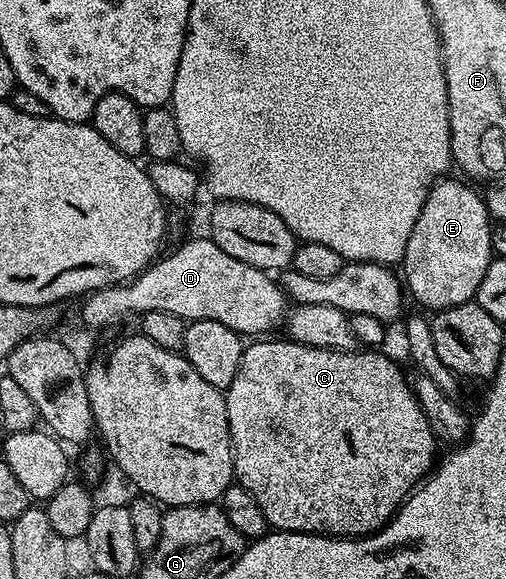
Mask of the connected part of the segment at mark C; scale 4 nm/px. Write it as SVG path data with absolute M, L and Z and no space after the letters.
M283 337L271 339L268 343L259 342L263 341L251 341L244 346L237 377L233 377L233 385L229 385L225 392L227 420L231 430L233 475L238 486L244 487L255 498L257 505L261 505L261 513L265 513L268 524L276 531L306 531L313 535L332 537L362 537L380 531L407 496L431 474L437 462L437 440L417 401L414 386L389 356L379 355L383 353L375 349L331 351L293 343Z

